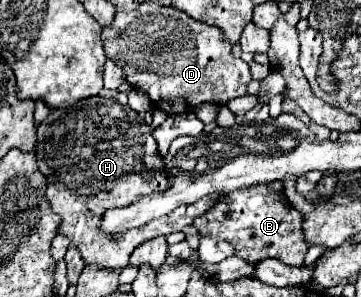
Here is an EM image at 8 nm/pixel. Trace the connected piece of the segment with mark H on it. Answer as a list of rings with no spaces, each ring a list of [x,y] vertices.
[[[88,97],[78,101],[70,109],[52,109],[52,113],[44,119],[42,125],[38,125],[38,143],[36,143],[36,157],[42,173],[48,179],[46,197],[52,205],[52,209],[62,217],[60,233],[70,239],[72,245],[76,245],[88,265],[96,263],[106,269],[124,269],[128,265],[130,253],[146,239],[158,237],[158,225],[146,223],[143,227],[133,228],[118,235],[106,235],[100,229],[102,213],[106,209],[114,207],[128,207],[132,201],[138,199],[138,195],[154,193],[154,191],[166,191],[170,185],[170,179],[164,173],[164,163],[158,153],[158,143],[152,137],[150,125],[144,121],[142,113],[120,105],[114,99],[106,97]]]

